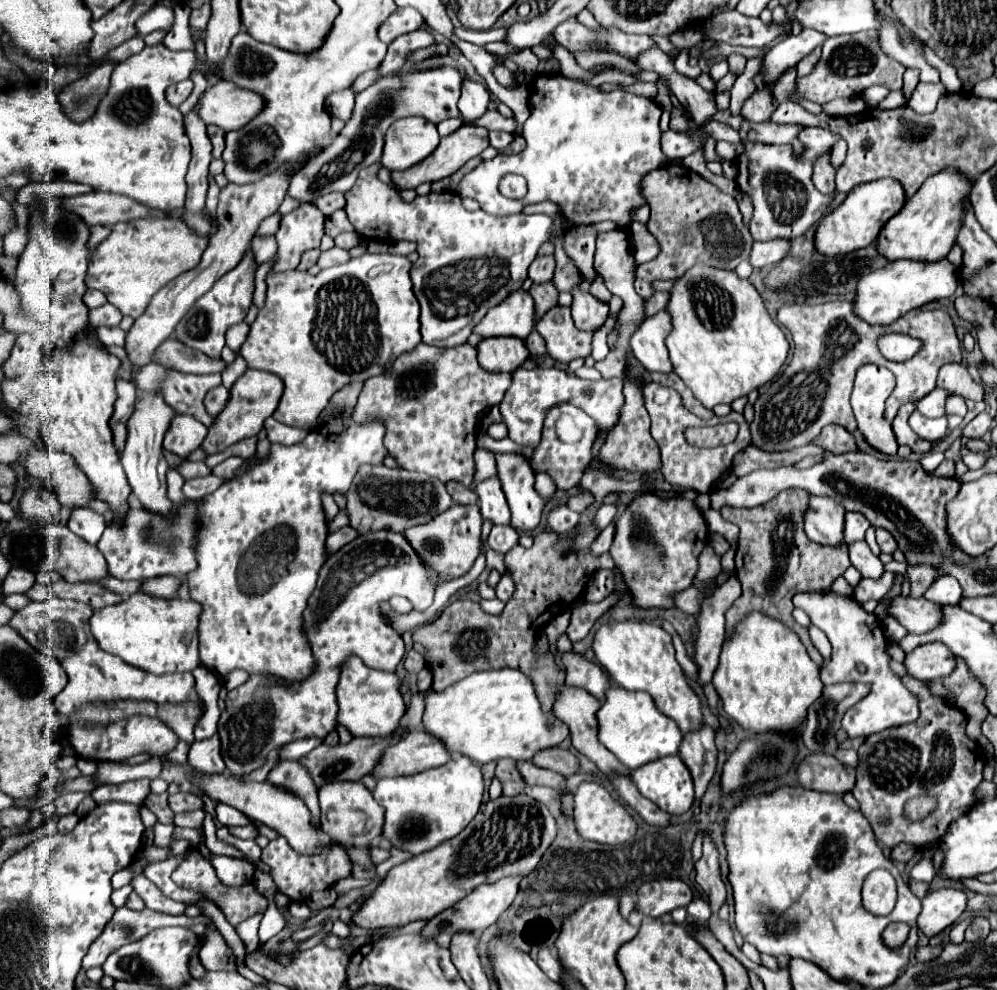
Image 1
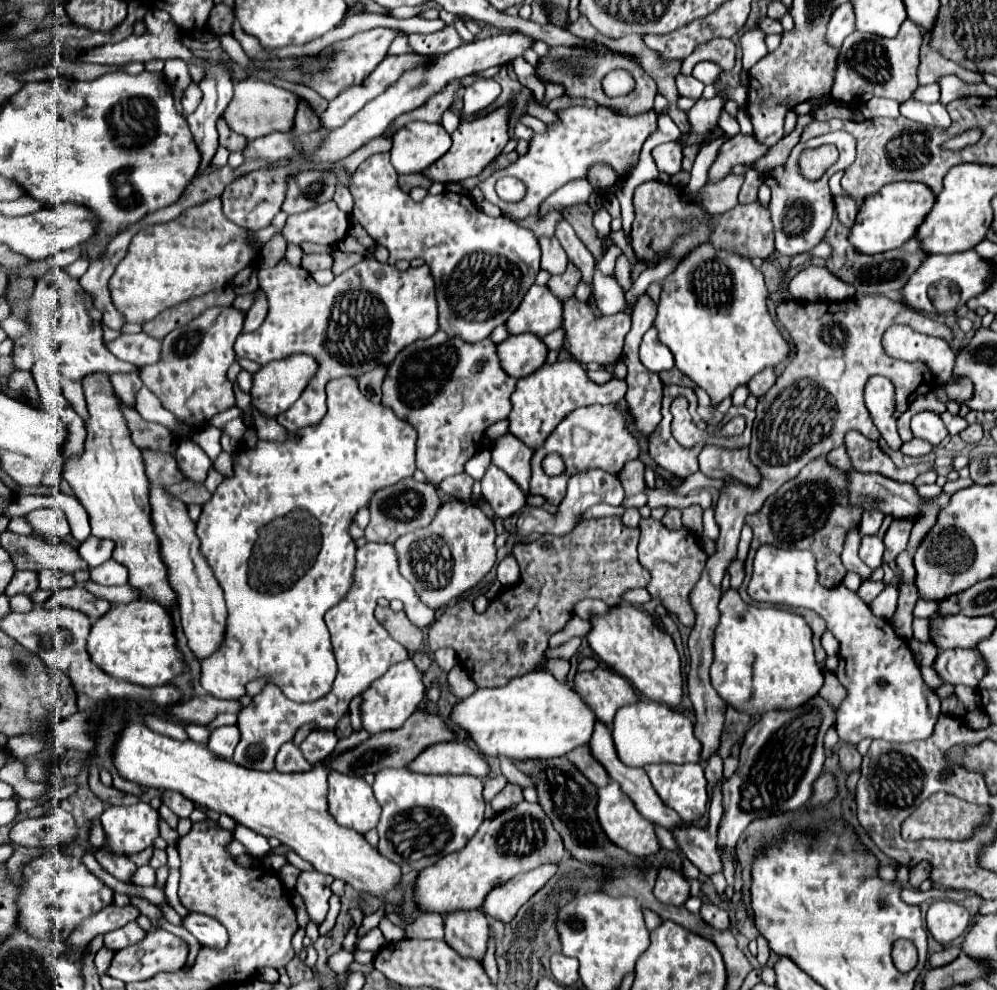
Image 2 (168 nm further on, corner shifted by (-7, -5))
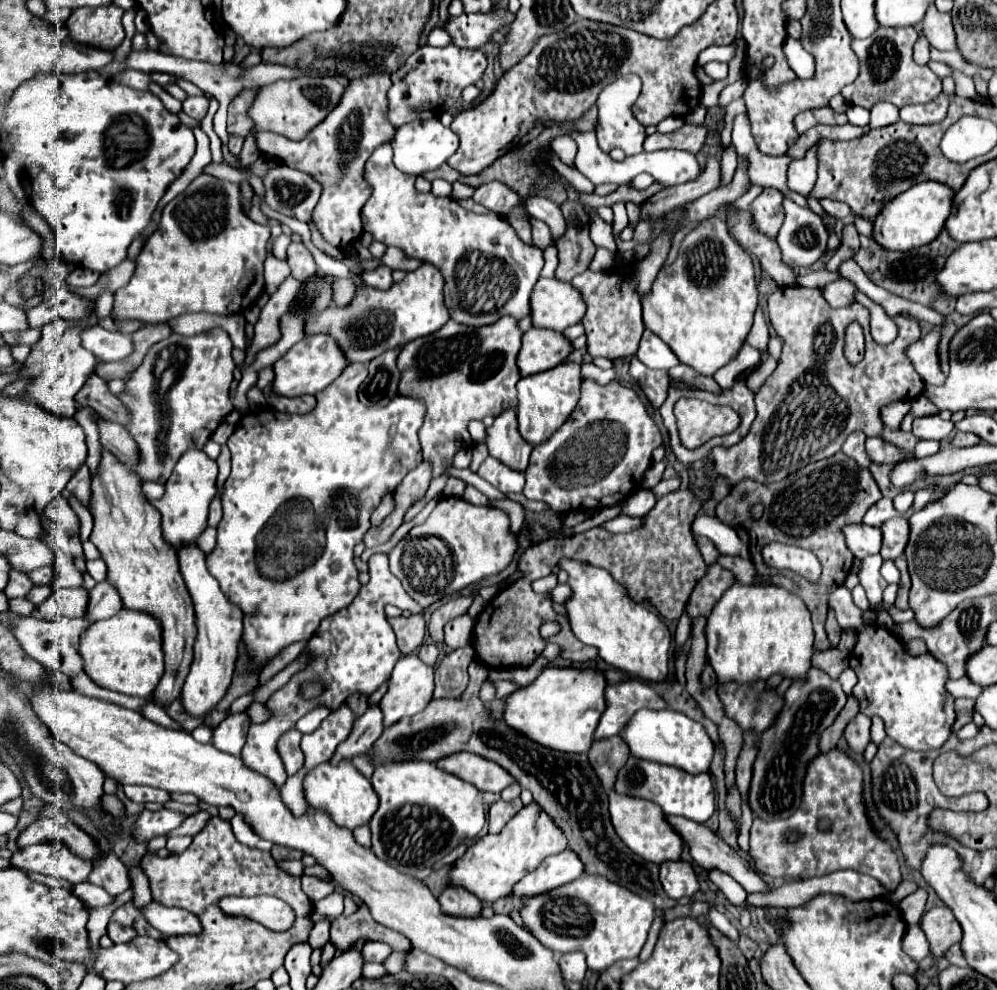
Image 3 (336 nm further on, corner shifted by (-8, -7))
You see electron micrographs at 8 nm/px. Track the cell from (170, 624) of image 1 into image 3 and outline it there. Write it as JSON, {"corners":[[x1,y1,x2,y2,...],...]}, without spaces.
{"corners":[[121,609,111,619,95,621,81,635,79,653,85,661,85,673,99,685,133,697,149,697,163,677,161,621,145,611]]}

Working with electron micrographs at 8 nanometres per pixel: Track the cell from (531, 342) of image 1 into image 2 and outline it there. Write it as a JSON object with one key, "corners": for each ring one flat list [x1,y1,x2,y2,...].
{"corners":[[556,329,556,331,552,331,550,335,544,337,544,343,548,345,548,349,560,349,564,345,564,339,566,339,566,331]]}

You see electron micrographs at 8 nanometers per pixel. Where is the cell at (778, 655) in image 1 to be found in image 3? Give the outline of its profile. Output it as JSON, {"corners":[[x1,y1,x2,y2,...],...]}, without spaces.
{"corners":[[735,583,713,607,707,627,707,655,711,661,711,667,715,669,719,683,737,683,737,685,751,685,755,681,767,681,771,675,781,675,791,681,807,679,807,673,811,669,811,657,813,657,813,627,811,627,811,615,805,607,805,603,785,591,783,587,755,587,755,585,739,585]]}

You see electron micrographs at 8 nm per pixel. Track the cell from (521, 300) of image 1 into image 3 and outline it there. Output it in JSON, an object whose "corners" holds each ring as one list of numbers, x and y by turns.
{"corners":[[539,279,531,293,531,319,533,327,563,331,583,317,585,303,571,283,559,283,557,279]]}

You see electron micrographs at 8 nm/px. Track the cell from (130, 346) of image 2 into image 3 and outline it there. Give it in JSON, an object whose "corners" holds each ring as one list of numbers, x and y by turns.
{"corners":[[93,325,83,333,83,347,87,347,99,361,123,361,135,349,131,335,109,333,101,325]]}

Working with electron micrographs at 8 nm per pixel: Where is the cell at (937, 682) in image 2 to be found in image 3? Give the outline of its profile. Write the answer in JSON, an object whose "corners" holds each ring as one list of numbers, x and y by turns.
{"corners":[[961,677,961,679,949,679,947,681,947,693,953,695,953,697,969,697,969,699,977,699,979,693,981,693,981,687,971,683,967,677]]}

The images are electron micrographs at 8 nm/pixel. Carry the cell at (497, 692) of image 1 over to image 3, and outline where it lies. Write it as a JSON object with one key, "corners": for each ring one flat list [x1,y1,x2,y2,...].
{"corners":[[545,667,533,683,517,689,507,697,501,721,543,747,551,747,563,753,587,753,599,717,605,711,603,691,605,679,595,669]]}

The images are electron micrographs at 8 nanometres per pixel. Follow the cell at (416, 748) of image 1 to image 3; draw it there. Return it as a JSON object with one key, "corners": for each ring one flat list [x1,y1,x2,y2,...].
{"corners":[[453,753,435,761,435,765,447,773,457,775,463,781,473,783,479,791,501,793,509,783,513,783,511,775,507,775,503,767,475,753]]}

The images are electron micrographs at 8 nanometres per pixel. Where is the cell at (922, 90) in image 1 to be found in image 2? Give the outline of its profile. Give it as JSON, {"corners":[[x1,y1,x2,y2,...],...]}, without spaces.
{"corners":[[910,99,906,103,900,105,900,113,910,119,916,121,920,125,930,125,930,127,942,127,948,129,950,127,950,117,946,107,938,101,938,103,920,103,916,99]]}

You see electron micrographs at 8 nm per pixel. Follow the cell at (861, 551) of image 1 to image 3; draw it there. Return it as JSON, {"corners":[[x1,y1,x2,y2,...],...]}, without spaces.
{"corners":[[861,523,861,525,847,525,843,531,845,531,847,547,857,559,879,553,879,549,881,549,881,529,867,527,867,525]]}

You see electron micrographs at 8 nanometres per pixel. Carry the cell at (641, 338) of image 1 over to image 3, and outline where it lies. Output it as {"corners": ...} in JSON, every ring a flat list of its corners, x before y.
{"corners":[[645,329,643,339,639,343,639,351,637,357,643,365,647,365,649,369,663,369,669,371,671,367,679,365,679,359,675,357,675,353,651,331]]}

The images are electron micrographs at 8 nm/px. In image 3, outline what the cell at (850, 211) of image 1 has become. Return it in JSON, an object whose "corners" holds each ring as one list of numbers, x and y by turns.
{"corners":[[923,181,907,189,905,193,885,203,873,223,873,241,887,251,909,251,915,247,923,247,923,243,931,243,939,231,943,231,943,223,951,211,951,199,955,191,937,181]]}

